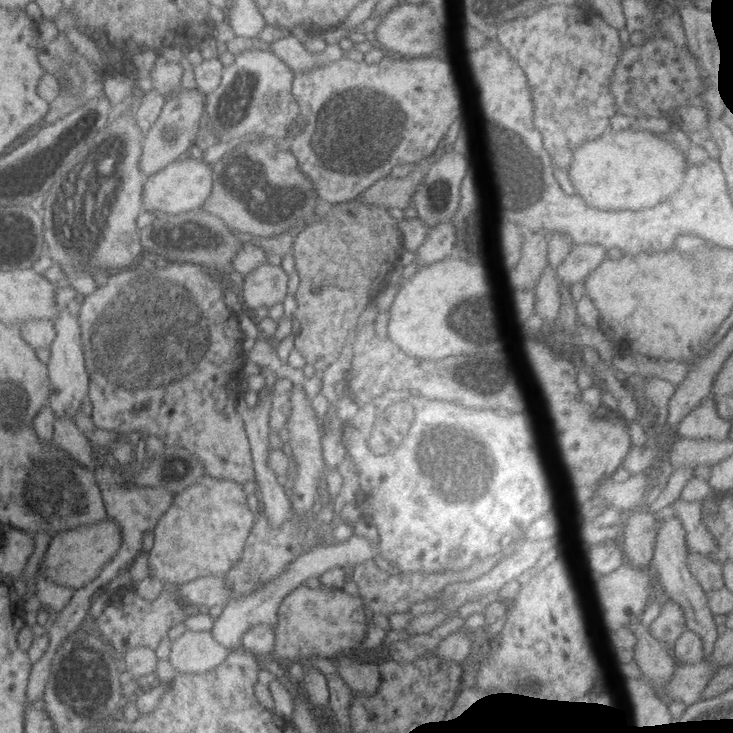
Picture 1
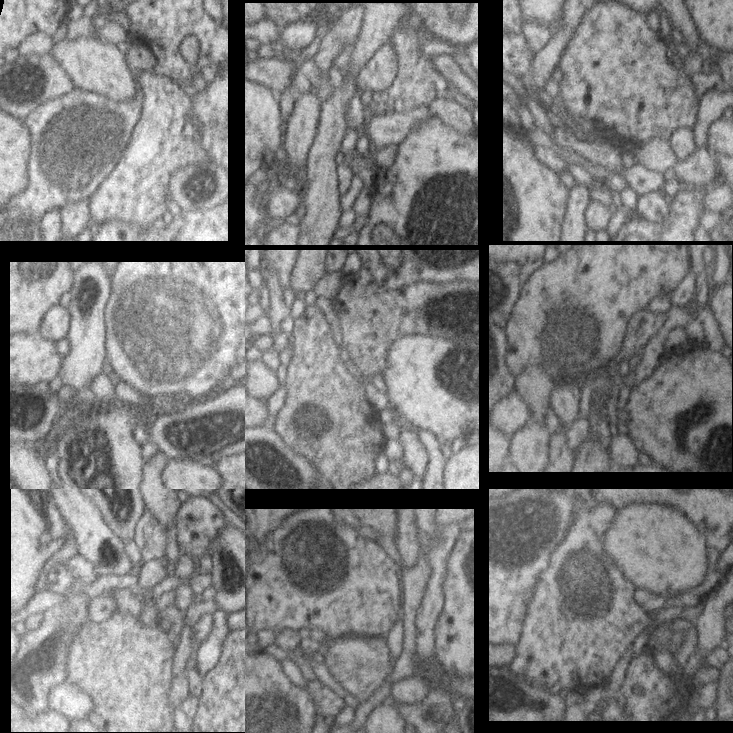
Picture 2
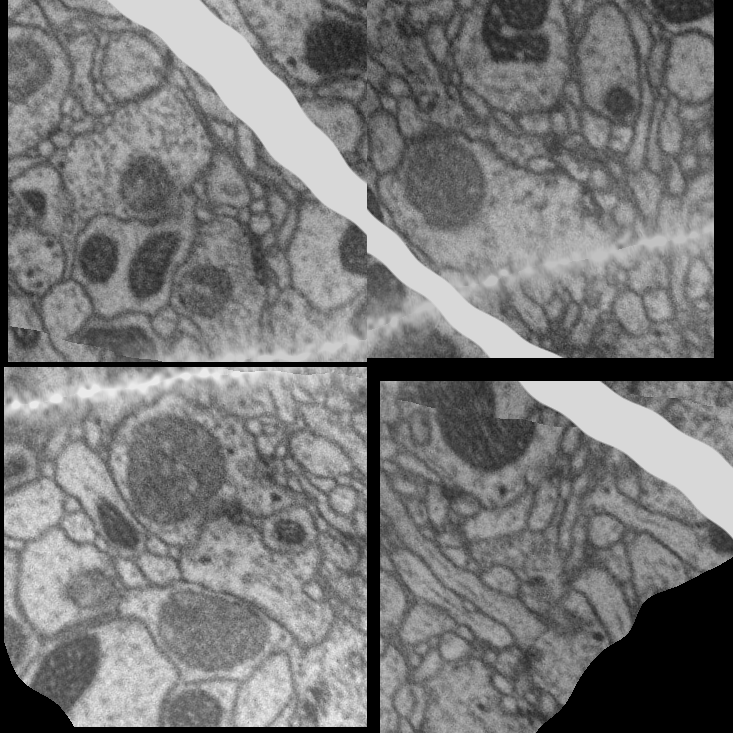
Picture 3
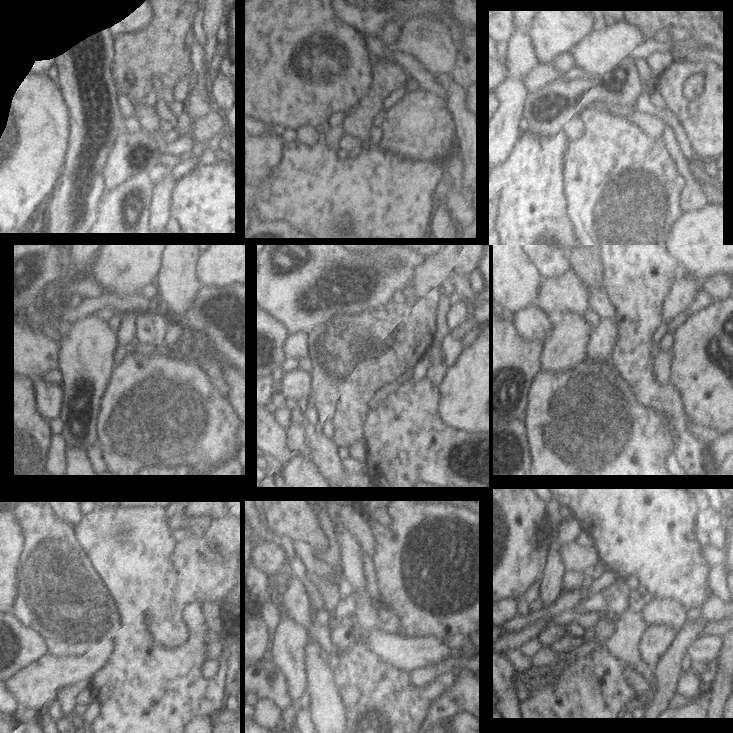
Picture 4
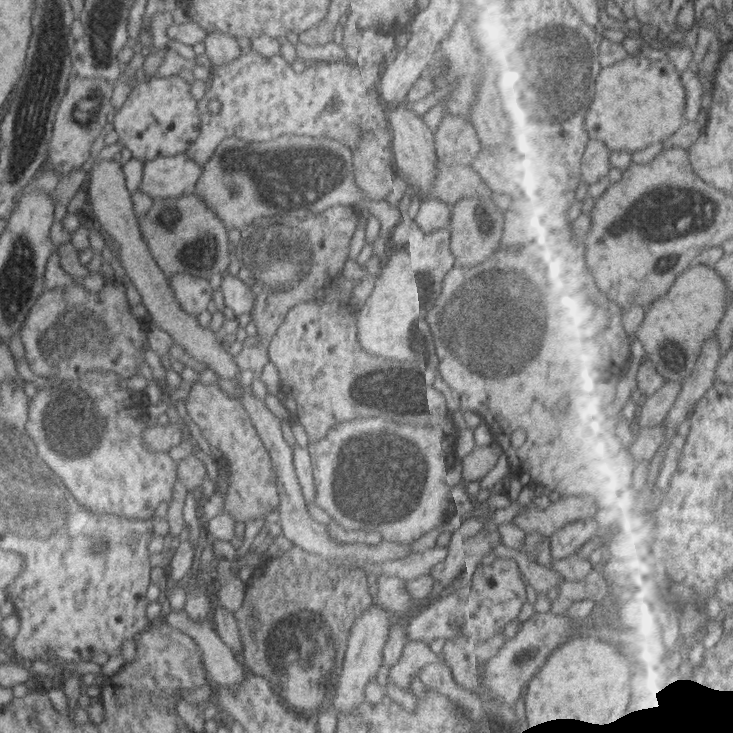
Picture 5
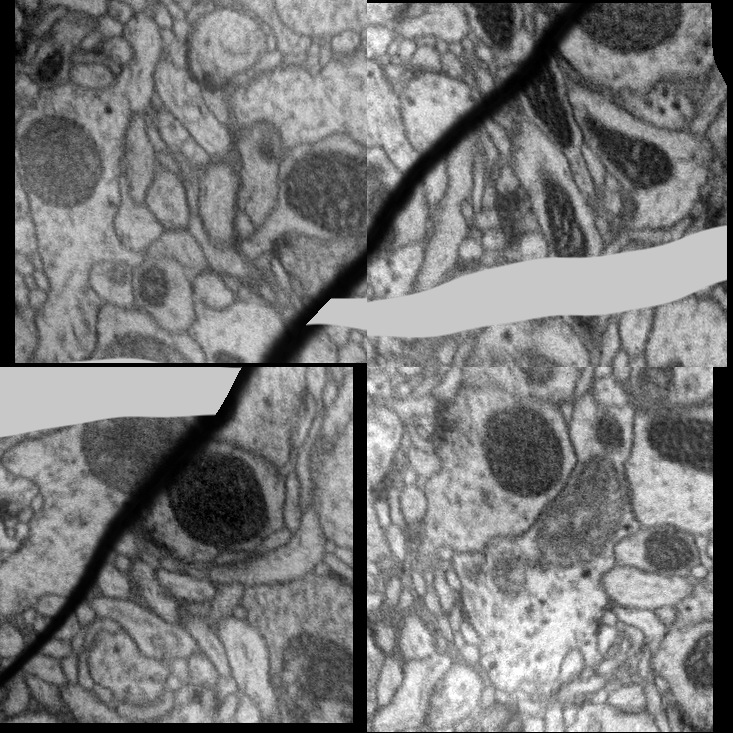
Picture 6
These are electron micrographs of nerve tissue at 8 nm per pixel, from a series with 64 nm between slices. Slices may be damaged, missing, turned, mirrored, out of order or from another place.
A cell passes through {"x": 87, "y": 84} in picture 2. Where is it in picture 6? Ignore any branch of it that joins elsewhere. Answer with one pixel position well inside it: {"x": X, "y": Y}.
{"x": 636, "y": 590}

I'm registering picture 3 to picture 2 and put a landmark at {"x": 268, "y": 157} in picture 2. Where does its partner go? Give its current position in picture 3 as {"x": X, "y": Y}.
{"x": 358, "y": 540}

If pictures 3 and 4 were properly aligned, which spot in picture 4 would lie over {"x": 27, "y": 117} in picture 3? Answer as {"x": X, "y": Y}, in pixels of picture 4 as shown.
{"x": 299, "y": 99}

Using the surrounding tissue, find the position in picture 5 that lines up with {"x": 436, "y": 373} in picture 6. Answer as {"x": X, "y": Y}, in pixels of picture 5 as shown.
{"x": 149, "y": 354}

